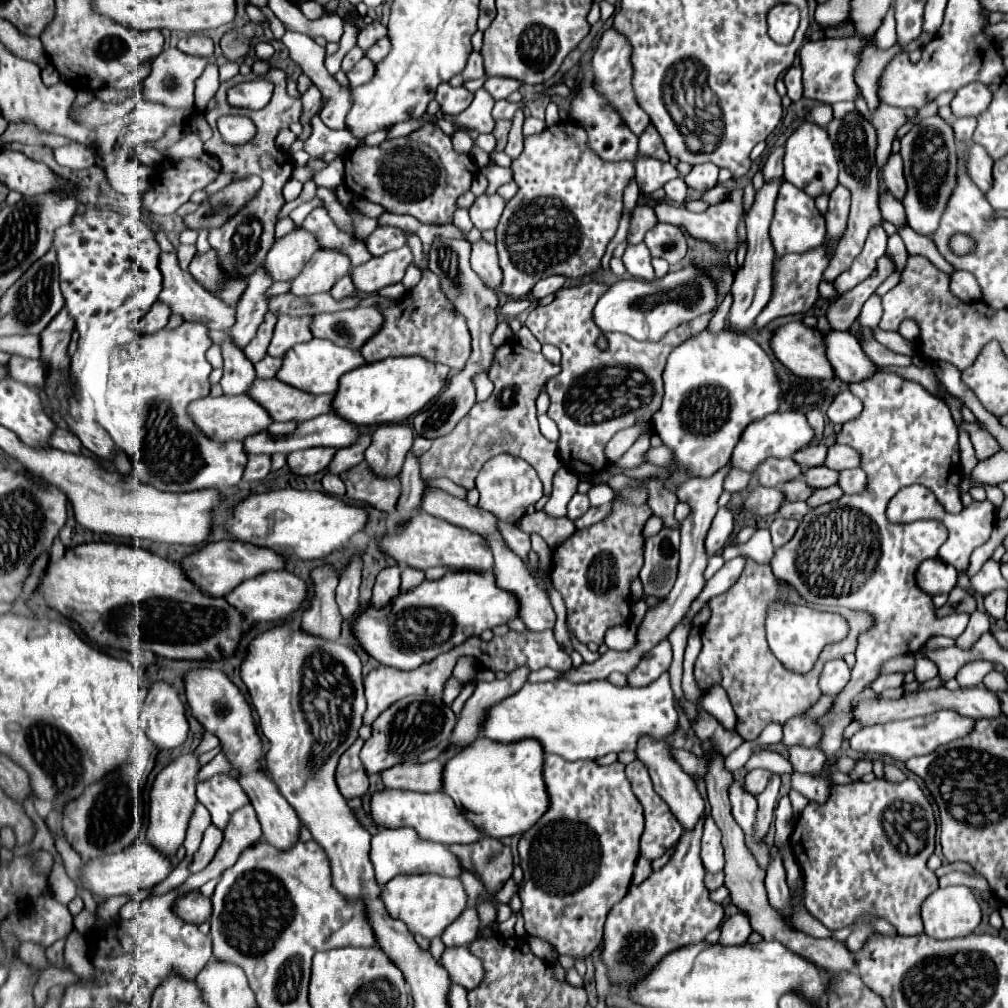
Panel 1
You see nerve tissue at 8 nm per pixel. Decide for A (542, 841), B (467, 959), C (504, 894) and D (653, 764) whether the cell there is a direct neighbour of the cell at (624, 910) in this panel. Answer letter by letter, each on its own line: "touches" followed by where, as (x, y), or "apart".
A: touches (610, 910)
B: apart
C: apart
D: touches (695, 827)

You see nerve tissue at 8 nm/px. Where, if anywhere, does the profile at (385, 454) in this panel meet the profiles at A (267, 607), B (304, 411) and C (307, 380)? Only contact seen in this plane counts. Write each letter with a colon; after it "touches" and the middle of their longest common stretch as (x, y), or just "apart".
A: apart
B: apart
C: apart

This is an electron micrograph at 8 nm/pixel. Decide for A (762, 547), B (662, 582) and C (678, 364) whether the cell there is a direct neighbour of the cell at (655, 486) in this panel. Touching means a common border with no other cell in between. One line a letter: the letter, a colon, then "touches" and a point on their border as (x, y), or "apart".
A: apart
B: touches (672, 527)
C: touches (665, 485)

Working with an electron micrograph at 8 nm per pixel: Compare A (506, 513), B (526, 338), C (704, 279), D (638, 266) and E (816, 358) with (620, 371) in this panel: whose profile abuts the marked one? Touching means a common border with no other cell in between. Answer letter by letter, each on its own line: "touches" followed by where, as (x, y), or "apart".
A: apart
B: touches (533, 334)
C: touches (663, 337)
D: apart
E: apart

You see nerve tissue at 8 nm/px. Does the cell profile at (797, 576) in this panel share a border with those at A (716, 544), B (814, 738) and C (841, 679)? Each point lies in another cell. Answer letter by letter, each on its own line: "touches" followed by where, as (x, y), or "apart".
A: apart
B: touches (823, 732)
C: touches (848, 681)

